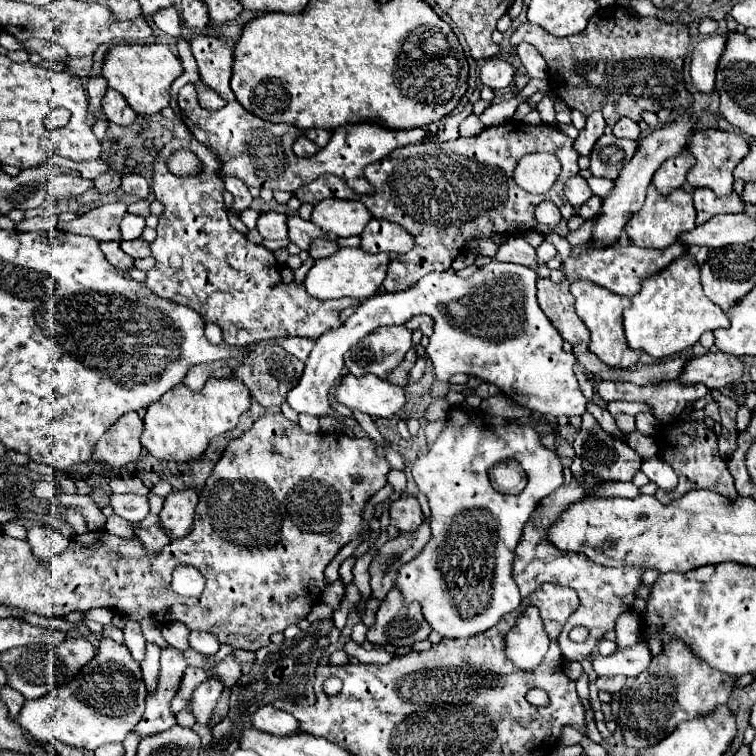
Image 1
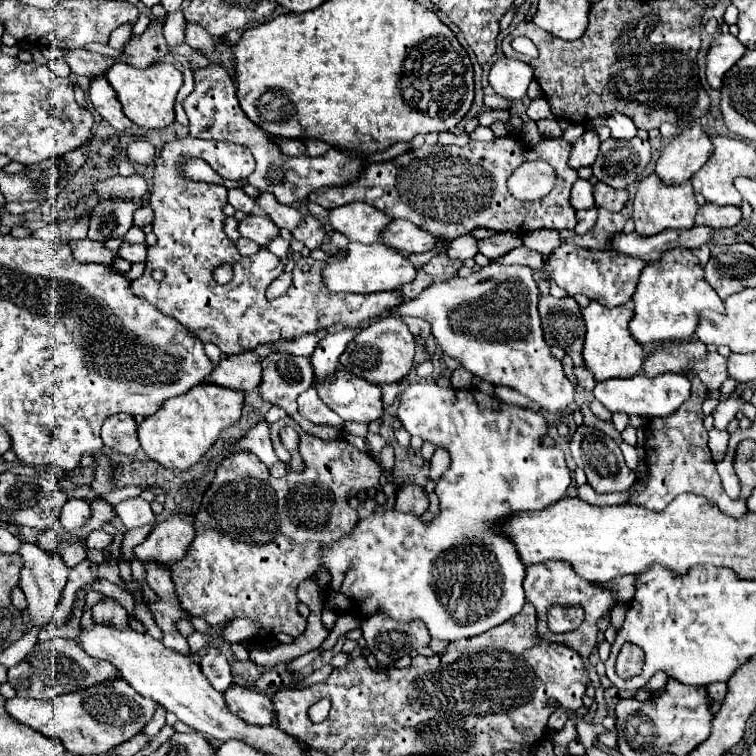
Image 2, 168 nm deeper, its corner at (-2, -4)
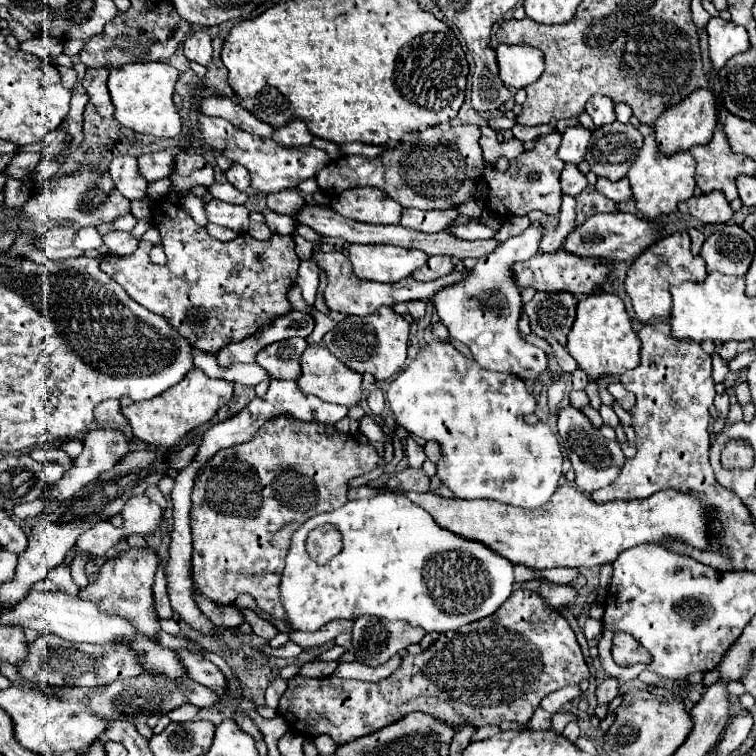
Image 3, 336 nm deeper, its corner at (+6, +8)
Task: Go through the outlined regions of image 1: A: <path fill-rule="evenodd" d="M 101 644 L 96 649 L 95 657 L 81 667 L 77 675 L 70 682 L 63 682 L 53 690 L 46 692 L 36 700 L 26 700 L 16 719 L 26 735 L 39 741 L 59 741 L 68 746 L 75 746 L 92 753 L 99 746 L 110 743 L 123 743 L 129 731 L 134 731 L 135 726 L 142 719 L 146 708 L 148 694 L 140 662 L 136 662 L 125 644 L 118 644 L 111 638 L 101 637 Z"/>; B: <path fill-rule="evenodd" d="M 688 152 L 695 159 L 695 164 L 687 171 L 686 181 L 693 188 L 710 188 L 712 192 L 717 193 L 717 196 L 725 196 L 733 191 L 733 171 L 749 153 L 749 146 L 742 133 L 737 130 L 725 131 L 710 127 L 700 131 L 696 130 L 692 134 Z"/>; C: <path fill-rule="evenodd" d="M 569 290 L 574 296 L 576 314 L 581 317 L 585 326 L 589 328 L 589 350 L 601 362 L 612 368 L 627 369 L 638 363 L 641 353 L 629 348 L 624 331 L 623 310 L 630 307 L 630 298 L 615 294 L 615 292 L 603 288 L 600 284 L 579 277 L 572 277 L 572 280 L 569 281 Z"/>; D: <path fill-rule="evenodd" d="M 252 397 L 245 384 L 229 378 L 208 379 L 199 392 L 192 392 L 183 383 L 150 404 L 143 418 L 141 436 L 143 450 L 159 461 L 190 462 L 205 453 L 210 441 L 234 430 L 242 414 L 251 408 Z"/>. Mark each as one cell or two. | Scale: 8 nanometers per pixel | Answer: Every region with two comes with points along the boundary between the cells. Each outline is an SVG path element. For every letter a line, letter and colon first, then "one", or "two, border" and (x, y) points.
A: one
B: one
C: one
D: one

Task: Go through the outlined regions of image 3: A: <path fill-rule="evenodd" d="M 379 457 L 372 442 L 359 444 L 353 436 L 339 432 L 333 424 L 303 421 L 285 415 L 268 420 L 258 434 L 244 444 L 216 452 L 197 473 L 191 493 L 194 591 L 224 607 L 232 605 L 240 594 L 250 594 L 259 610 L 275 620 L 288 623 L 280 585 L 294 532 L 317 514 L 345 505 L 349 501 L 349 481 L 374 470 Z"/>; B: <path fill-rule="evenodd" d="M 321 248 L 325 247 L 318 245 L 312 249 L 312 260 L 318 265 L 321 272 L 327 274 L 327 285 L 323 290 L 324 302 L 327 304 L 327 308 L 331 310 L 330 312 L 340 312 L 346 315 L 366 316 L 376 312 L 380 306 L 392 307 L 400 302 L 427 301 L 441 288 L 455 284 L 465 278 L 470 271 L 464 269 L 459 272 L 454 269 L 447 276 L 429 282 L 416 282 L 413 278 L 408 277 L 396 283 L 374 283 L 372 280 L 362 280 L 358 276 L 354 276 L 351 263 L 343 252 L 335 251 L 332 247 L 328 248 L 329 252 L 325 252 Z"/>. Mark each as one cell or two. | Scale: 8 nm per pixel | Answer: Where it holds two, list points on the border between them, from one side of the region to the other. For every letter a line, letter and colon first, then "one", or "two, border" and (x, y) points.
A: one
B: one

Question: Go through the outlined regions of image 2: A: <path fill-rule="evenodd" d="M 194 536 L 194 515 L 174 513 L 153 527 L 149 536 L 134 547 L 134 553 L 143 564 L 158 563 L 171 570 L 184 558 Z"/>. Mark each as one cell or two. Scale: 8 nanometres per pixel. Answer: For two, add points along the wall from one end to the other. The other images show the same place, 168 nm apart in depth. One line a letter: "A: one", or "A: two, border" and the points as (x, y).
A: one

